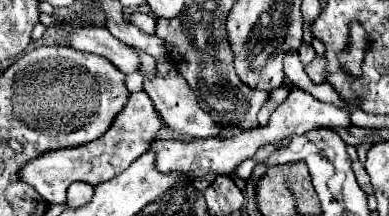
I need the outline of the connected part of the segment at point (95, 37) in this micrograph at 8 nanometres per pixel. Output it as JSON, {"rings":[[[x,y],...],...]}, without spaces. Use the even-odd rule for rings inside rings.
{"rings":[[[91,26],[91,28],[73,28],[67,36],[67,46],[83,52],[91,52],[97,56],[107,58],[117,70],[123,74],[135,72],[139,66],[139,56],[133,48],[117,40],[107,28]]]}

